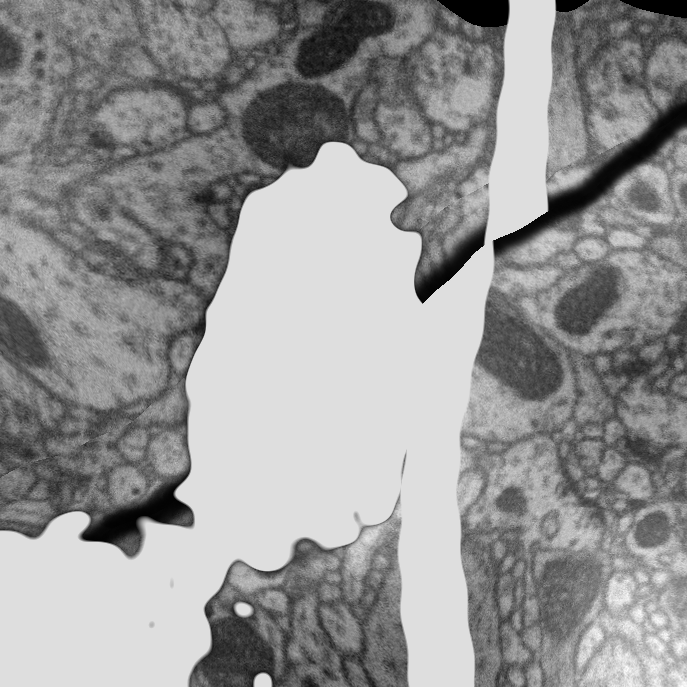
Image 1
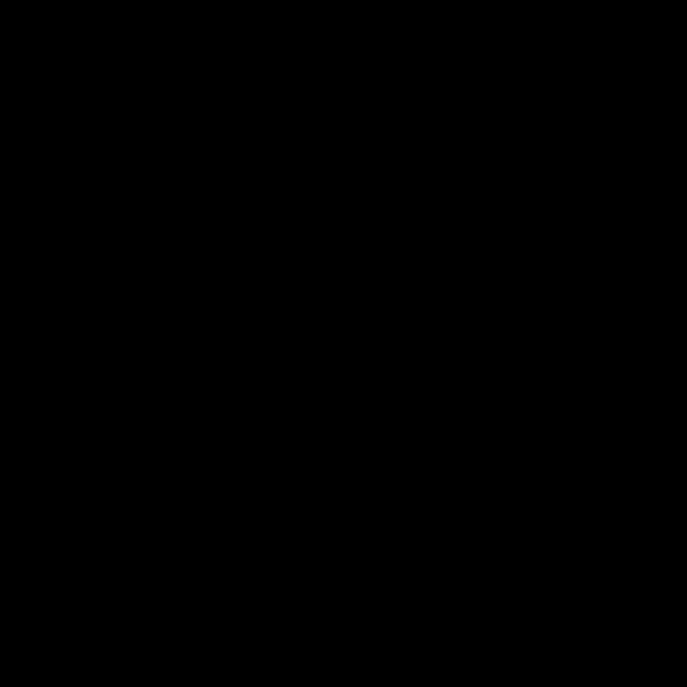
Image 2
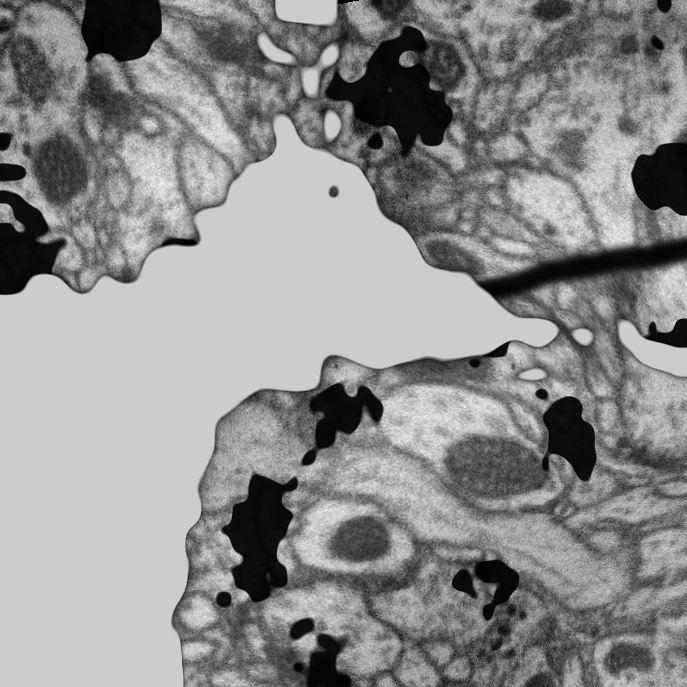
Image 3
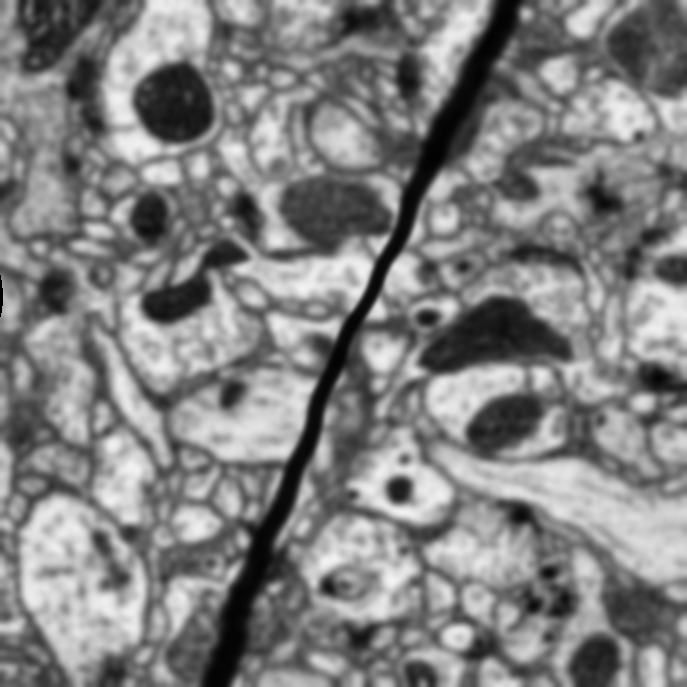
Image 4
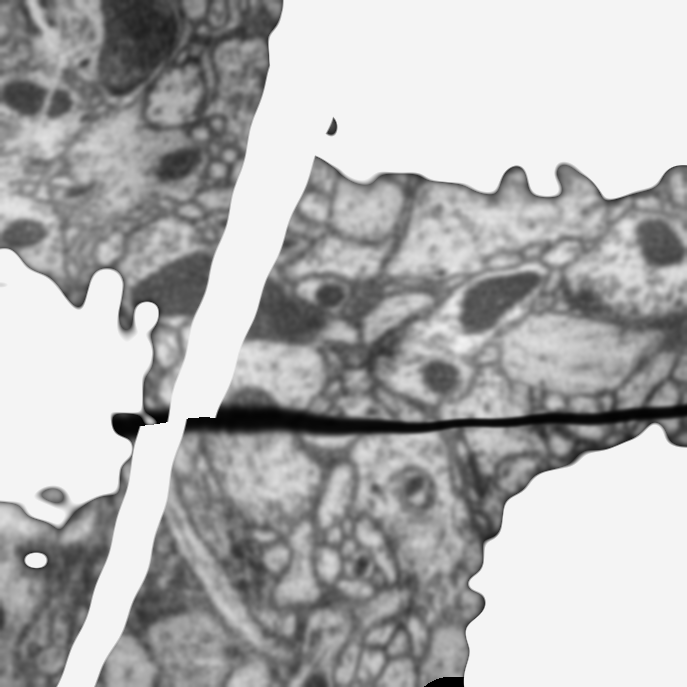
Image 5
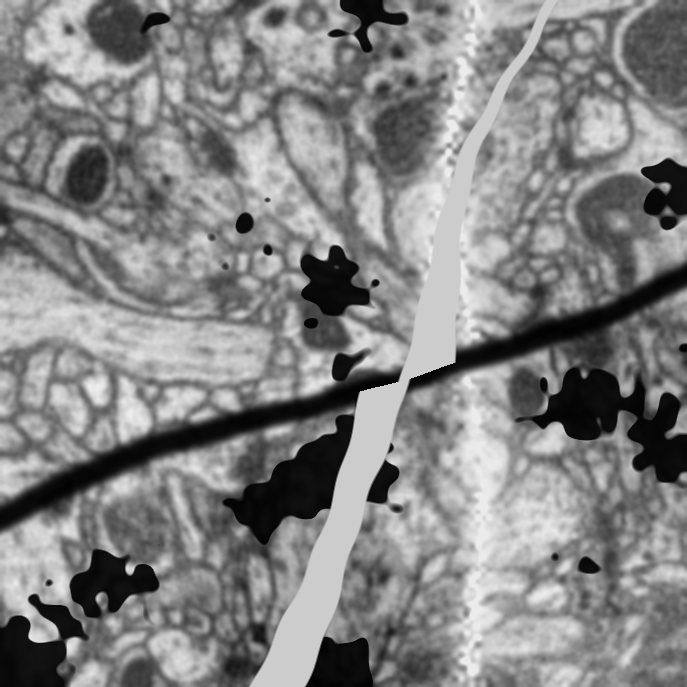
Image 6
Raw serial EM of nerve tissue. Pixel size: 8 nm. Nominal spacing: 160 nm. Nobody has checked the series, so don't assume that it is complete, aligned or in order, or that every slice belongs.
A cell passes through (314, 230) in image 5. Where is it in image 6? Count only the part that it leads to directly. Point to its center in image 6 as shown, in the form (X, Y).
(546, 238)

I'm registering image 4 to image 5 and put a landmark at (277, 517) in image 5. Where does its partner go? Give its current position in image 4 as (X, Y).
(503, 582)

